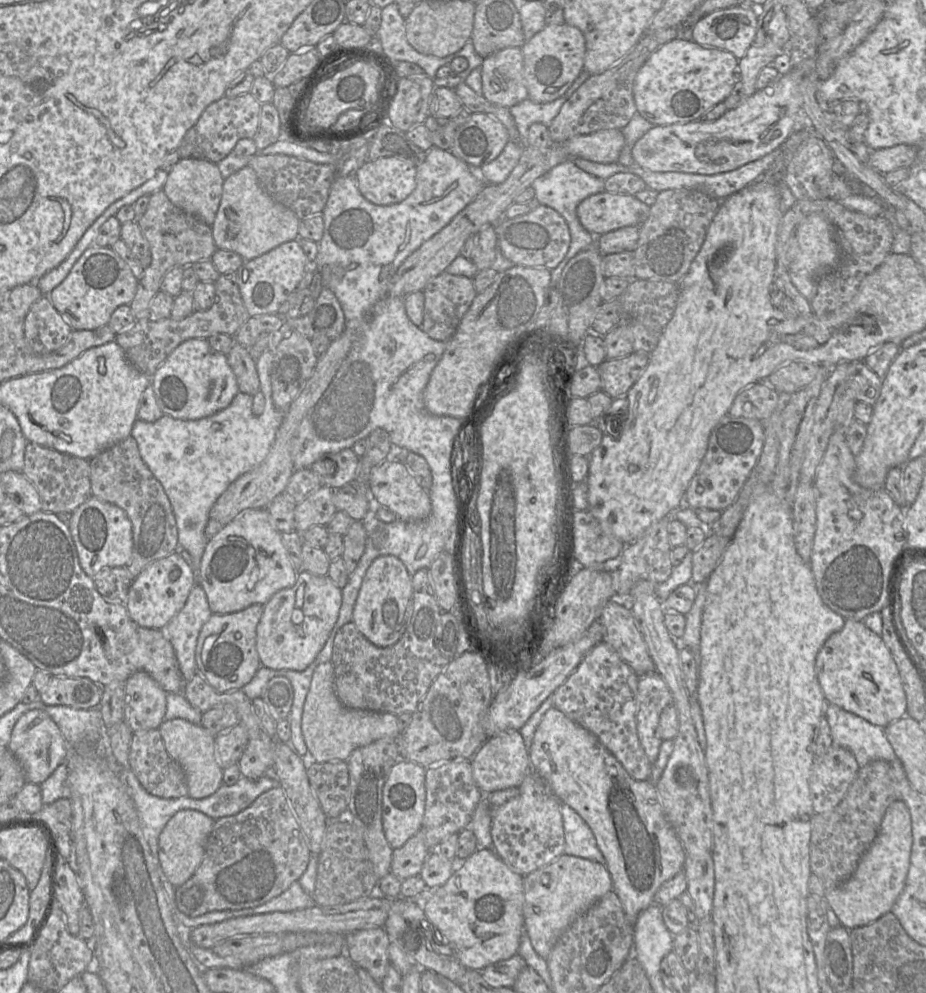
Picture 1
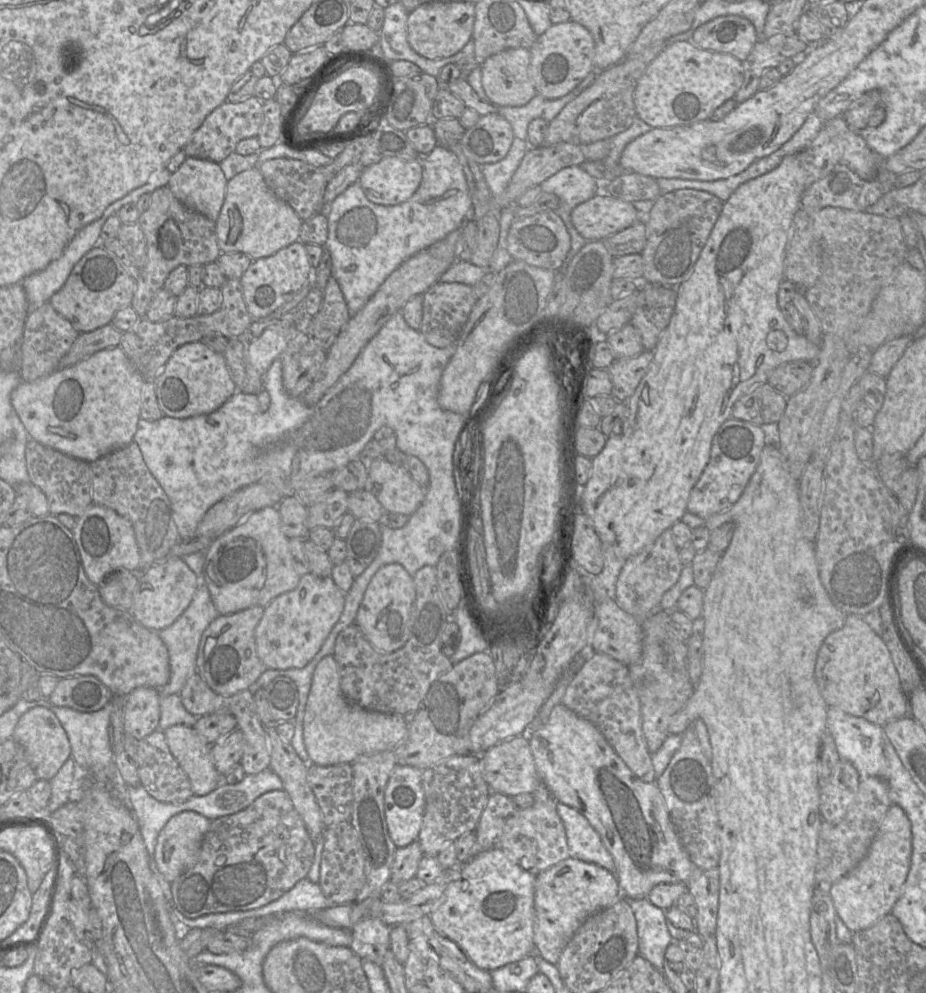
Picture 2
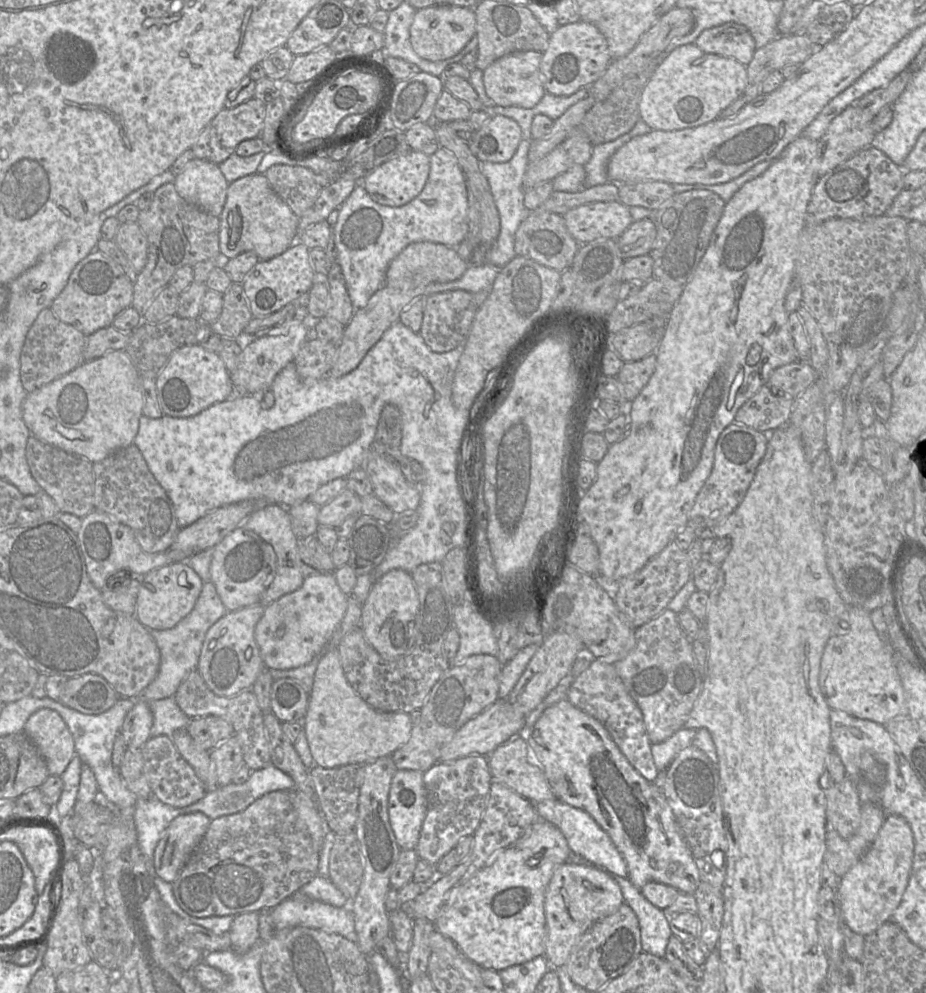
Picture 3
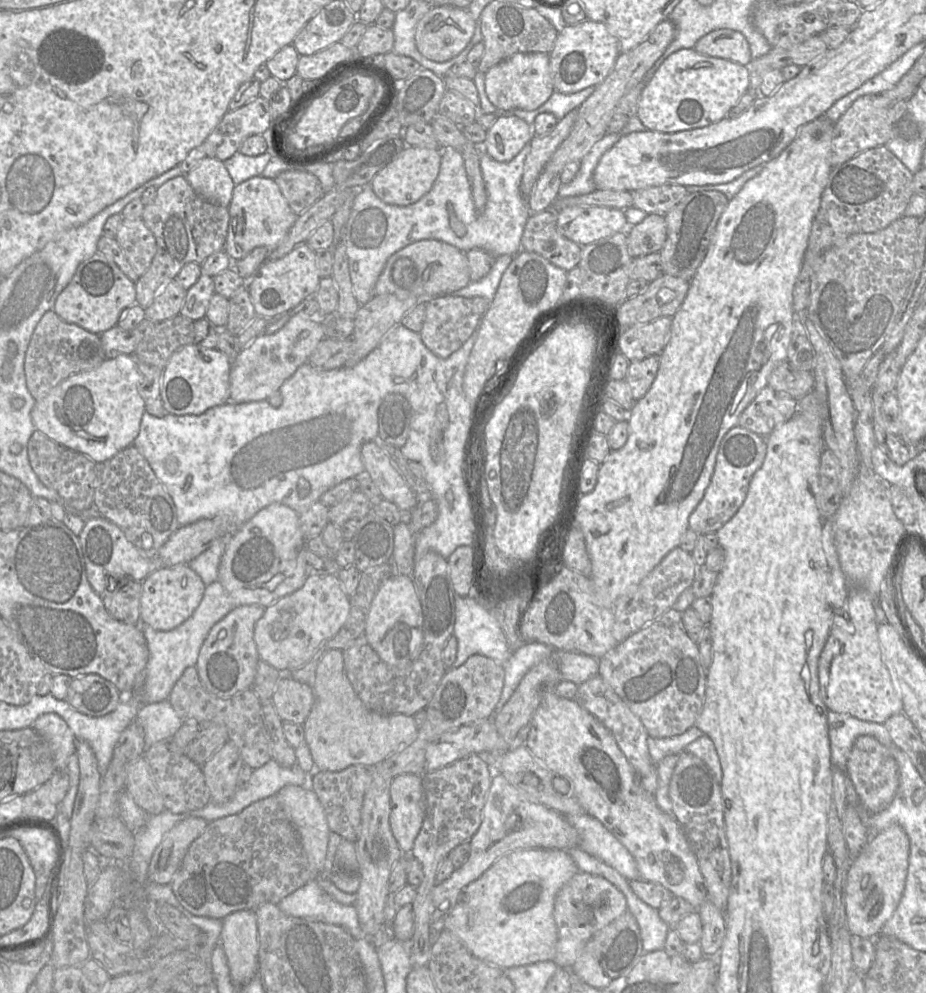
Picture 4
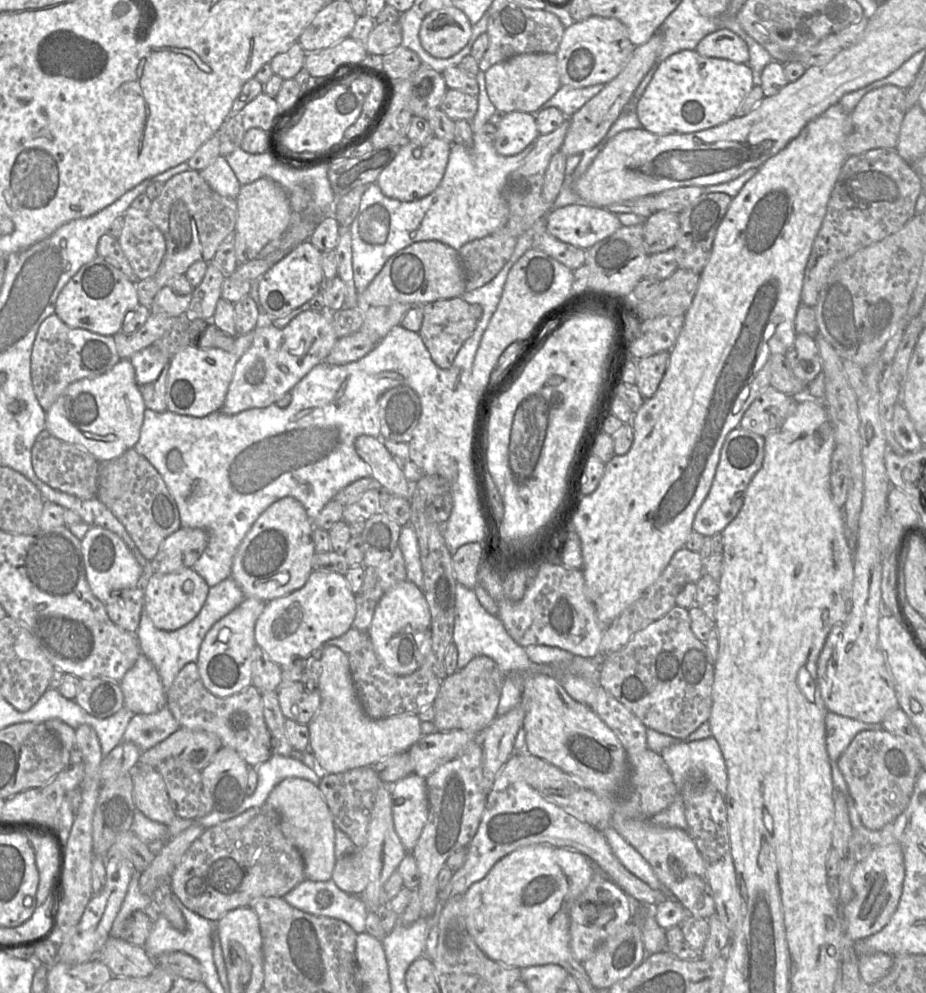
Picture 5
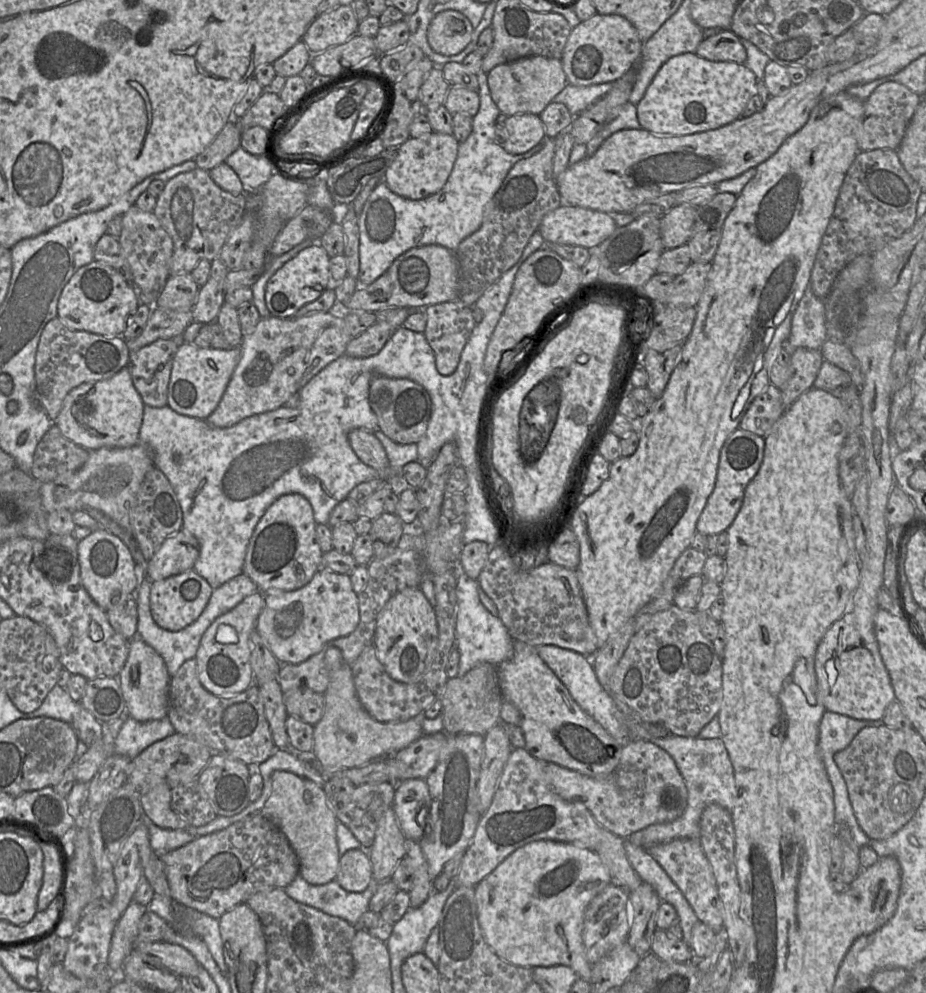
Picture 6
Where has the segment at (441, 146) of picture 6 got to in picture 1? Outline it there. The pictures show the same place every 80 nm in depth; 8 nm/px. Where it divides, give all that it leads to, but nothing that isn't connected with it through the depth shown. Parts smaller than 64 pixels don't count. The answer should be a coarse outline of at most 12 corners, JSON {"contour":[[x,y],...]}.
{"contour":[[396,157],[356,172],[362,196],[402,202],[416,188],[417,166]]}

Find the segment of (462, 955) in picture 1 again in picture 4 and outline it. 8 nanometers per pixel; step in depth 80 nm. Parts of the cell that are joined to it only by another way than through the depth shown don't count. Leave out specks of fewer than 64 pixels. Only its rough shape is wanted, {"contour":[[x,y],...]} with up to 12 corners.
{"contour":[[567,850],[497,859],[443,928],[502,969],[553,961]]}

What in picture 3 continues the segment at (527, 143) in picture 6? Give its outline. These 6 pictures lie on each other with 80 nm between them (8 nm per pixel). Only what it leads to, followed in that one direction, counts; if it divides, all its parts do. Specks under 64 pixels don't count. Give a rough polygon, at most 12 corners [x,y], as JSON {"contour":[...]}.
{"contour":[[492,115],[467,141],[480,161],[508,162],[522,132]]}

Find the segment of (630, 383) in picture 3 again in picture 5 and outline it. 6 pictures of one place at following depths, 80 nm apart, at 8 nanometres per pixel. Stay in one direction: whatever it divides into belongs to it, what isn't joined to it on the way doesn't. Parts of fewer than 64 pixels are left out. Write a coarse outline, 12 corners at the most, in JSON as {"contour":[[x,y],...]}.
{"contour":[[669,351],[636,361],[636,383],[644,399],[657,391]]}

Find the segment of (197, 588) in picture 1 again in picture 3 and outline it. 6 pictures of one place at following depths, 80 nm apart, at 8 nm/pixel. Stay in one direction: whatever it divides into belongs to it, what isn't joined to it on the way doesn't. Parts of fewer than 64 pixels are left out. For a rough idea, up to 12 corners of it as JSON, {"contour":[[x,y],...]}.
{"contour":[[206,581],[171,629],[151,631],[160,651],[141,698],[174,697],[197,669],[206,633],[227,612]]}

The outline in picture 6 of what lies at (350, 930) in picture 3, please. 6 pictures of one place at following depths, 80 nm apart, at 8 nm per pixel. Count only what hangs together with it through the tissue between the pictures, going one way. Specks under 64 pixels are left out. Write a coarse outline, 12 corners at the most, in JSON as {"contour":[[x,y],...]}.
{"contour":[[298,874],[284,891],[299,903],[355,926],[377,884],[344,890],[335,879],[313,885]]}

